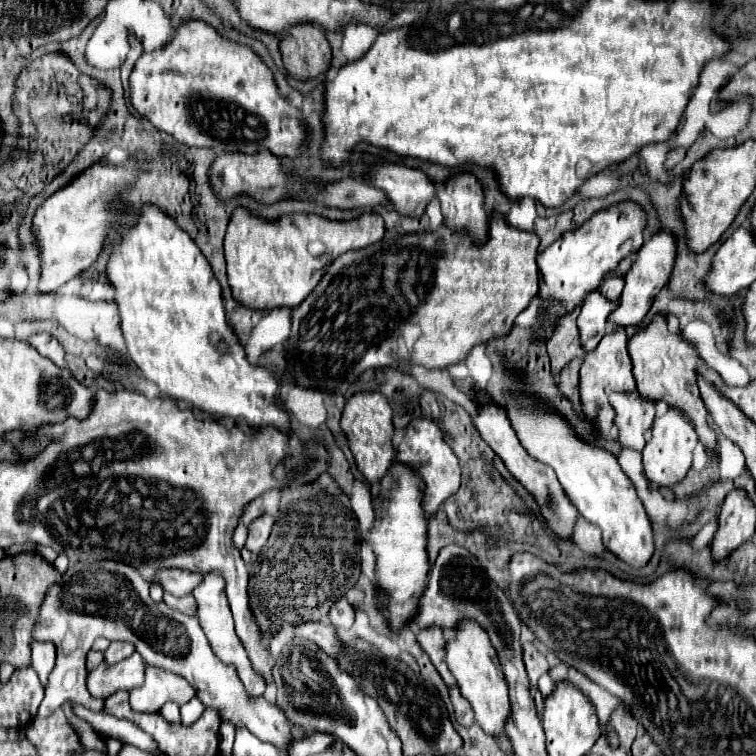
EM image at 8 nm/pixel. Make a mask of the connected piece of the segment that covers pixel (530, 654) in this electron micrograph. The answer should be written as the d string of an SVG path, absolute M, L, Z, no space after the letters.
M524 643L522 649L524 649L524 665L526 665L526 673L528 673L530 685L536 685L538 677L542 673L546 673L550 669L550 665L548 665L546 657L532 643Z

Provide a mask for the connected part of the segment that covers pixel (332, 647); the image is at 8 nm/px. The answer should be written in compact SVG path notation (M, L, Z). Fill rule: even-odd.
M306 621L306 623L296 623L296 625L290 625L294 635L298 637L306 637L306 639L312 639L314 643L320 645L320 649L324 649L330 657L336 655L338 651L338 635L336 635L336 629L332 625L324 625L320 621Z

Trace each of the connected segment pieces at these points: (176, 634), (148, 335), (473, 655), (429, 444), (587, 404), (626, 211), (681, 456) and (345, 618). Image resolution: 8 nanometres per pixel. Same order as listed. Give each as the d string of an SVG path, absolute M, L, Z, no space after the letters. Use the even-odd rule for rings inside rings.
M110 559L74 563L74 567L62 575L60 583L54 583L44 597L40 617L32 629L32 639L52 641L58 655L56 667L52 669L46 685L46 697L38 709L38 717L48 717L62 705L62 701L68 699L88 709L102 711L104 701L90 695L86 685L90 673L86 669L86 655L98 637L134 643L136 651L148 665L182 675L198 691L198 699L204 705L218 707L222 711L222 719L230 721L232 725L244 725L260 741L266 741L282 751L290 751L294 745L296 739L292 737L290 721L264 697L246 697L236 669L232 665L224 665L214 655L198 619L170 609L164 601L152 601L148 581L140 575L140 571L132 565Z
M144 207L138 223L122 237L120 245L116 245L106 273L116 287L114 299L120 307L122 333L126 339L128 355L140 367L142 375L160 387L162 395L186 401L188 405L218 417L224 417L226 413L234 419L244 419L254 429L272 425L282 433L292 433L290 415L278 407L276 391L280 389L280 383L266 367L248 361L240 337L224 315L220 285L206 257L192 241L192 237L180 229L166 213L156 207Z
M472 619L458 621L458 625L452 631L454 631L454 639L450 639L446 645L446 653L448 653L446 663L452 671L452 675L456 677L462 697L466 697L470 701L470 705L476 713L476 723L488 735L500 735L500 733L504 733L504 719L510 713L510 705L508 705L508 687L506 687L504 675L502 675L502 665L490 643L490 637Z
M416 417L410 421L410 425L406 427L406 435L402 439L402 443L398 445L398 461L412 465L426 483L424 489L424 499L422 499L422 507L426 513L434 515L436 509L440 507L440 503L450 497L452 493L458 491L460 485L460 461L454 455L452 447L446 441L446 431L444 427L434 421L432 417Z
M616 327L614 331L610 331L608 335L602 337L600 345L594 351L586 353L586 359L580 369L580 399L584 405L584 415L596 421L596 425L604 437L610 435L610 427L616 417L614 407L608 401L610 393L636 389L634 375L632 375L632 361L626 351L626 343L628 343L628 337L626 337L624 327Z
M622 201L610 209L602 209L598 213L594 213L588 221L584 221L578 229L574 231L566 231L556 243L552 243L544 253L538 255L538 267L540 267L540 291L542 297L546 297L546 309L550 309L550 319L572 311L576 305L580 305L584 301L584 293L586 291L594 291L600 287L602 277L610 271L616 269L616 265L628 257L628 253L634 253L640 249L640 245L644 243L644 229L646 229L646 211L642 205L638 205L636 201Z
M670 407L662 417L654 419L646 447L642 449L644 475L658 487L662 485L672 487L674 483L682 481L686 471L692 465L692 451L696 447L696 441L698 441L698 435L694 431L694 423L690 425L690 419L684 413L680 413L680 409Z
M340 597L332 607L330 607L330 621L336 629L350 629L354 623L354 607L346 601L346 597Z

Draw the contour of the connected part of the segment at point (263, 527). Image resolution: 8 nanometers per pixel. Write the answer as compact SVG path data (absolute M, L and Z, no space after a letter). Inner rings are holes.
M260 515L258 519L254 519L248 525L248 539L246 539L246 549L248 551L252 551L254 555L260 553L260 549L266 545L266 541L270 537L272 523L274 523L272 515Z

